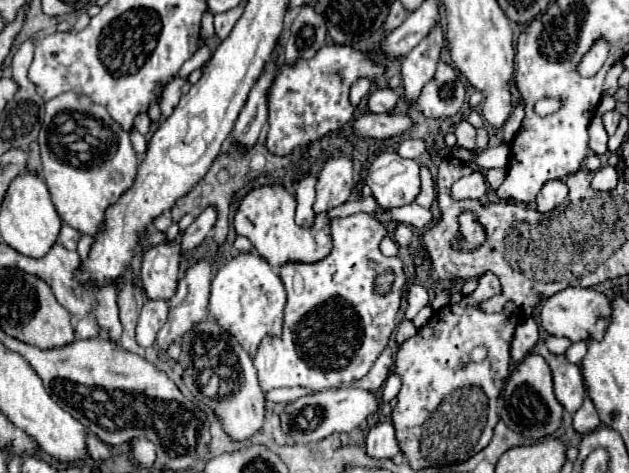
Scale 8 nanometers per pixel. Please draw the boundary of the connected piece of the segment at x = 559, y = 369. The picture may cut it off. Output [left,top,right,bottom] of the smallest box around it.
[540,345,586,413]

